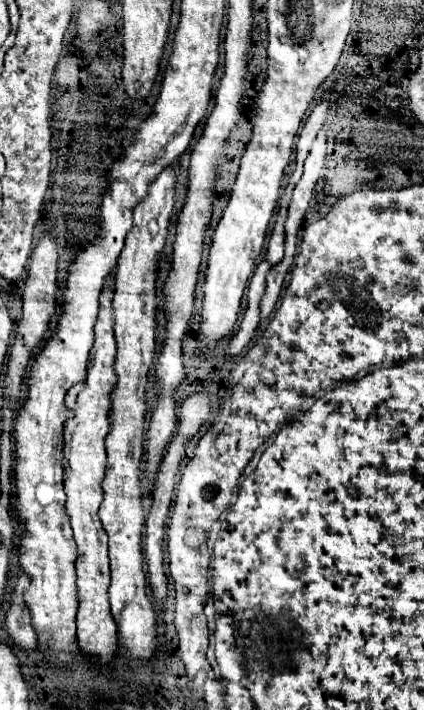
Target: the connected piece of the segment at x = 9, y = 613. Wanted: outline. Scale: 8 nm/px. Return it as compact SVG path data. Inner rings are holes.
M18 570L10 606L6 610L6 628L14 644L18 644L26 652L32 652L36 648L36 630L30 622L30 608L24 602L24 588L28 588L28 582L30 578L24 574L24 570Z

